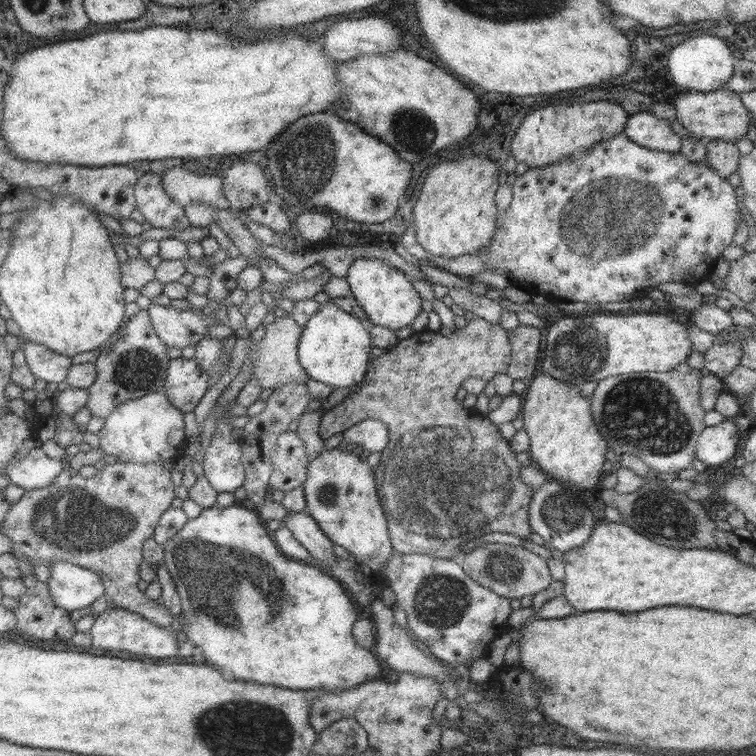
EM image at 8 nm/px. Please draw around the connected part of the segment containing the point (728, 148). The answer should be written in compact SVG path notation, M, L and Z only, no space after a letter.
M706 141L708 151L707 164L722 179L736 174L740 162L740 152L736 143L725 141Z

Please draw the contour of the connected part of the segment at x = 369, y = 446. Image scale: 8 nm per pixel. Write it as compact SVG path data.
M367 418L345 430L343 445L352 444L358 450L382 452L389 443L389 430L385 422Z

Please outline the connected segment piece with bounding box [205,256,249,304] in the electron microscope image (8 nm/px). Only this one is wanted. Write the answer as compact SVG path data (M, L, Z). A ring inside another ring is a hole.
M243 256L227 258L221 264L213 265L213 274L209 278L209 290L205 294L209 302L222 302L224 298L237 288L236 277L243 268L248 266L248 261Z

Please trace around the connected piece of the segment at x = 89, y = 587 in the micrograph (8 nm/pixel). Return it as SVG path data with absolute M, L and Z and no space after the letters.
M56 561L49 566L47 584L56 606L70 613L91 606L97 598L106 594L102 580L95 572L68 561Z

